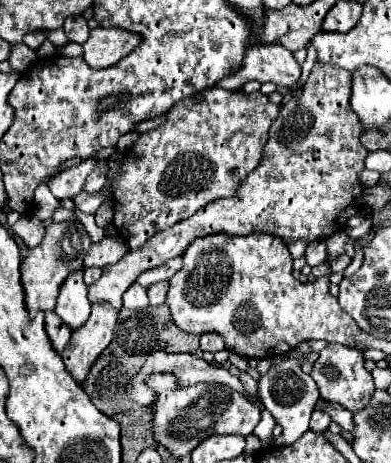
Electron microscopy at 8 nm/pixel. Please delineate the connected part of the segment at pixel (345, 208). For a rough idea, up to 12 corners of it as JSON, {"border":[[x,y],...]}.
{"border":[[345,69],[281,105],[233,197],[107,265],[121,295],[211,233],[321,241],[361,211]]}

